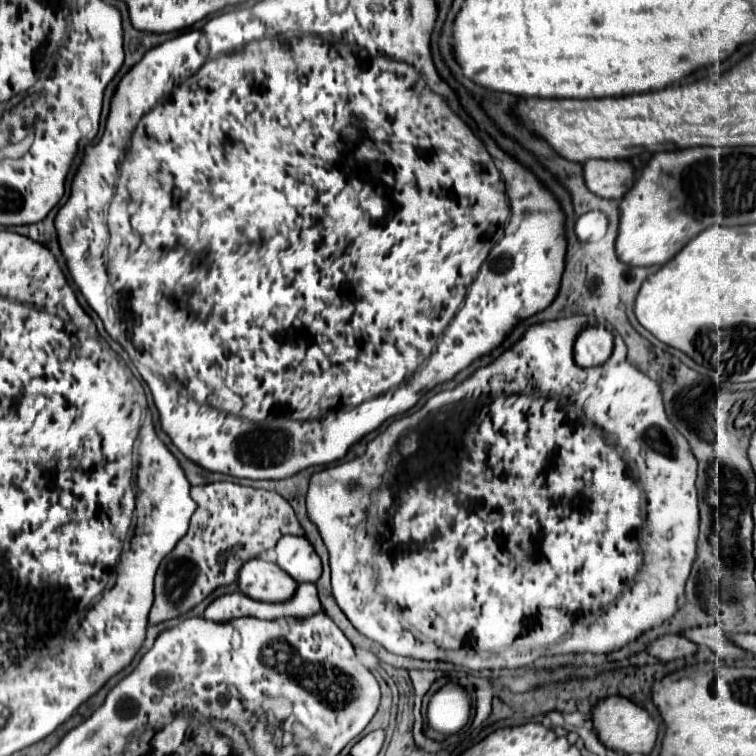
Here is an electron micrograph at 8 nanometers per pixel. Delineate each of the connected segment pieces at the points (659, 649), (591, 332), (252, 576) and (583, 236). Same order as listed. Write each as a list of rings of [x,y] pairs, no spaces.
[[[664,635],[654,639],[646,653],[656,657],[658,661],[672,661],[678,657],[688,657],[698,649],[698,645],[694,645],[692,641],[686,641],[686,637],[682,635]]]
[[[604,327],[584,329],[574,343],[574,361],[578,367],[596,367],[608,361],[614,349],[614,337]]]
[[[252,559],[242,567],[238,585],[246,597],[262,599],[266,603],[282,603],[282,599],[290,599],[294,587],[298,587],[298,583],[276,563],[264,559]]]
[[[588,211],[582,217],[578,217],[576,221],[576,235],[582,243],[588,241],[602,241],[602,237],[606,235],[608,229],[608,217],[602,211]]]

